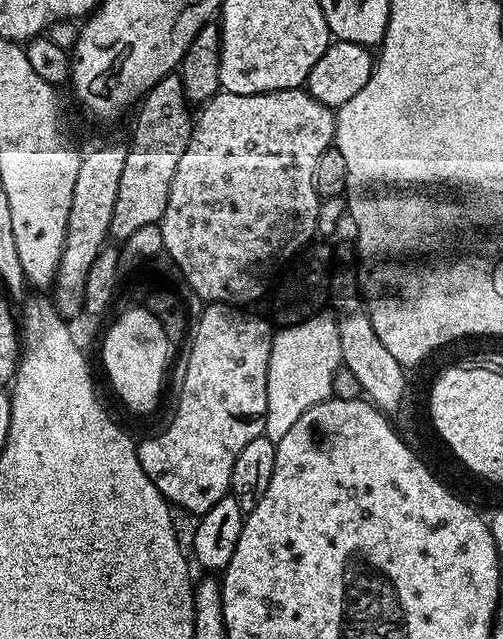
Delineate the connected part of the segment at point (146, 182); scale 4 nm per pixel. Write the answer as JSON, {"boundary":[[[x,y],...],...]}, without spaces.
{"boundary":[[[178,74],[165,76],[157,85],[143,96],[138,104],[139,116],[135,119],[135,132],[127,146],[127,160],[122,170],[120,184],[117,185],[117,201],[113,208],[113,219],[110,234],[122,241],[137,233],[137,229],[145,229],[145,225],[153,225],[162,220],[165,205],[169,201],[169,189],[173,185],[173,173],[177,173],[177,165],[181,162],[181,153],[185,153],[185,145],[189,145],[193,111],[190,111],[186,93],[183,92],[182,81]]]}

